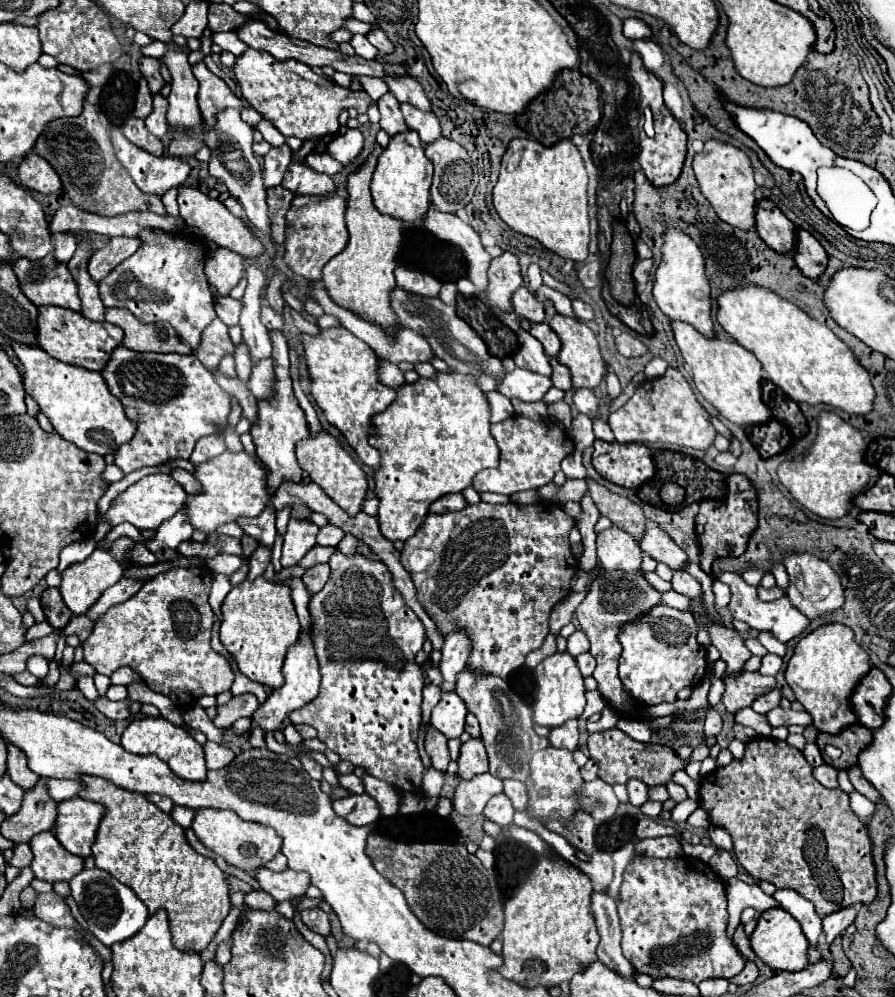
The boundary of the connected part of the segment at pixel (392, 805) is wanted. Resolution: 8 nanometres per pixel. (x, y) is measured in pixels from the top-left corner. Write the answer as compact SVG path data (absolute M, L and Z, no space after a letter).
M369 774L361 776L361 780L363 780L363 786L365 786L365 794L369 794L379 804L383 816L389 818L389 816L395 816L399 812L403 798L391 784L387 784L379 778L373 778Z

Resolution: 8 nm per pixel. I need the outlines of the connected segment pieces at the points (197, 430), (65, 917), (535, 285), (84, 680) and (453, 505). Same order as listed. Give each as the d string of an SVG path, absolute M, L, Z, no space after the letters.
M119 346L101 376L137 424L131 442L115 452L115 464L125 474L143 466L161 466L173 458L189 458L199 438L227 428L231 398L195 354L143 354Z
M55 892L39 894L35 900L35 906L33 906L33 912L39 920L43 920L47 924L65 926L65 928L75 926L75 918L73 918L69 906L65 904L65 898Z
M533 263L528 267L527 272L524 276L525 278L528 278L527 280L529 282L528 286L525 287L533 293L536 292L541 285L543 285L540 269L536 263Z
M80 677L77 681L77 688L81 690L81 692L88 700L95 700L95 698L99 696L99 694L97 694L97 689L95 688L95 684L92 677Z
M447 494L447 496L441 496L439 500L435 500L435 504L431 504L431 512L437 512L437 514L457 512L465 506L467 506L467 502L465 502L463 494Z

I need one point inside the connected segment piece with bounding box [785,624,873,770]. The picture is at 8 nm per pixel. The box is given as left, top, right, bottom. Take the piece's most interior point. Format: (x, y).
(827, 665)

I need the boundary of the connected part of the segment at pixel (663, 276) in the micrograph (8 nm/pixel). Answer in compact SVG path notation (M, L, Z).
M667 228L663 236L663 260L659 268L655 270L655 284L653 284L653 296L659 308L663 310L669 320L679 320L691 324L697 332L701 332L707 338L715 338L717 332L713 328L713 318L711 318L711 286L709 278L705 274L705 258L699 250L699 246L681 230L677 228Z

